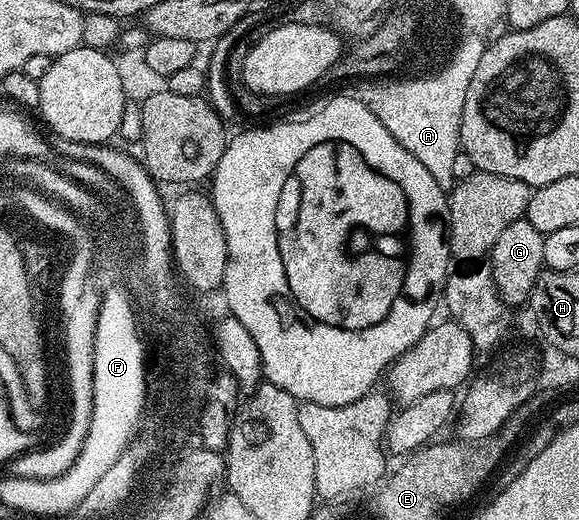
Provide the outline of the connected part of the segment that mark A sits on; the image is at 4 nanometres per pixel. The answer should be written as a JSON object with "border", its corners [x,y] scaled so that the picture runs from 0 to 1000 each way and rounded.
{"border":[[[805,79],[779,125],[737,140],[727,156],[691,154],[670,158],[667,171],[634,190],[637,212],[672,252],[679,265],[708,290],[724,313],[751,342],[770,371],[788,356],[784,337],[786,304],[796,290],[796,240],[800,200],[805,198],[807,169],[827,129],[834,96],[827,83]]]}

